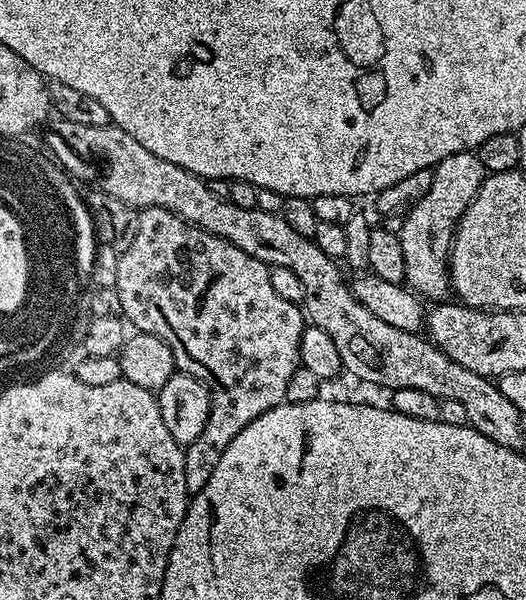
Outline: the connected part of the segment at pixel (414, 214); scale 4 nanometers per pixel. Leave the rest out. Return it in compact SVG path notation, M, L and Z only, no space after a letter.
M465 152L454 156L446 156L446 160L439 162L432 170L430 192L426 192L426 196L422 196L422 200L418 200L403 215L404 223L401 226L399 236L402 244L402 260L406 264L404 282L415 290L421 299L436 298L432 300L444 300L449 297L450 271L448 269L448 259L452 248L452 235L456 233L456 226L460 223L460 218L466 212L468 205L474 200L474 196L481 184L484 183L485 177L484 165L476 159L475 153Z

